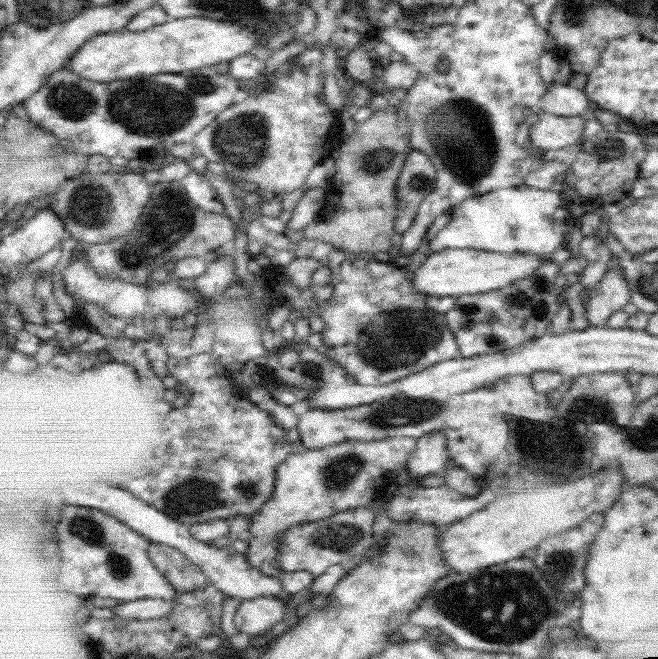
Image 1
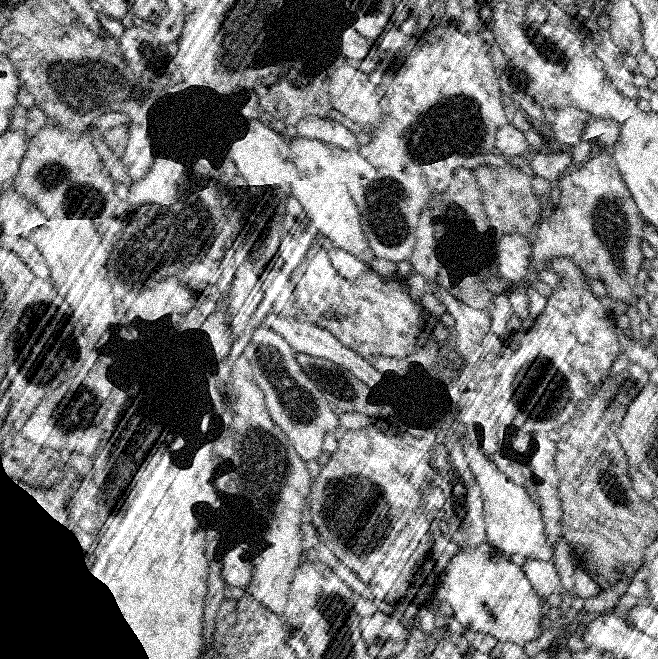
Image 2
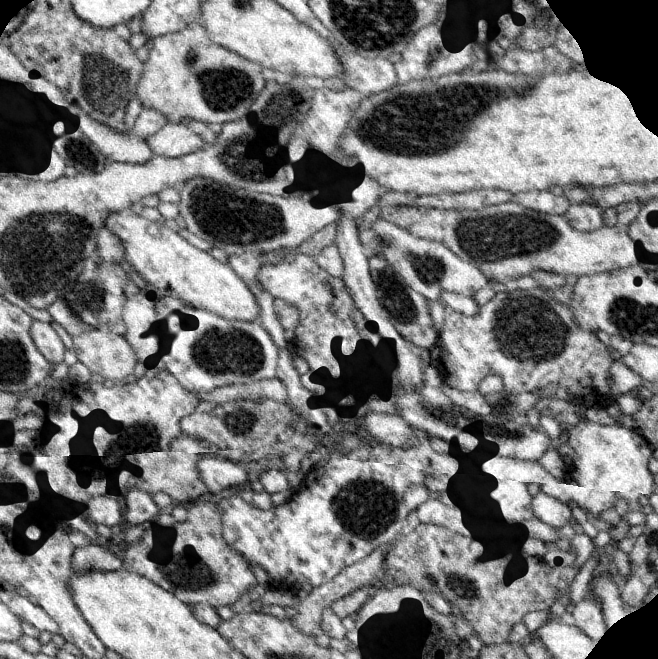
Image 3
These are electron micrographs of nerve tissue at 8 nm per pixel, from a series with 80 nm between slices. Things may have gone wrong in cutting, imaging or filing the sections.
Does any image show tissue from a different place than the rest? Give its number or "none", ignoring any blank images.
none

